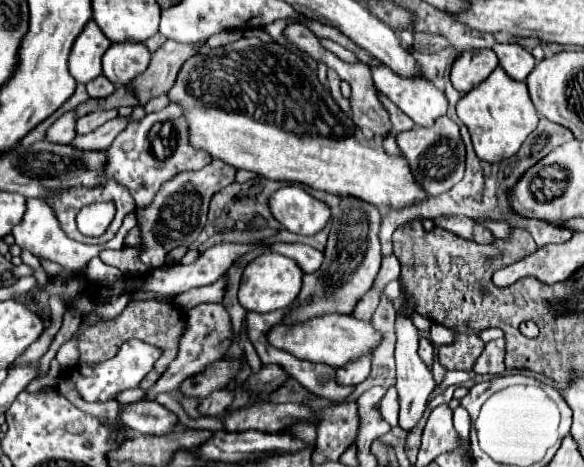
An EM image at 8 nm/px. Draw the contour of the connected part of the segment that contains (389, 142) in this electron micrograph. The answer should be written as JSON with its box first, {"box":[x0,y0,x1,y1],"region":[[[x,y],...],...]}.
{"box":[382,132,402,156],"region":[[[388,132],[388,134],[382,138],[382,146],[384,146],[384,150],[386,150],[390,156],[402,156],[402,152],[400,152],[400,148],[398,148],[398,144],[396,144],[396,134]]]}

